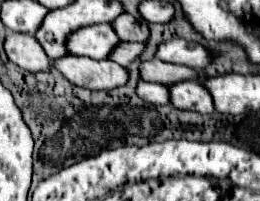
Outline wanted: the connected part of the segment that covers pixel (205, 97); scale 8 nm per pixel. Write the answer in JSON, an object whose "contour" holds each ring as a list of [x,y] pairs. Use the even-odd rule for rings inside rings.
{"contour":[[[182,81],[182,83],[170,85],[170,105],[178,107],[178,109],[196,111],[196,113],[214,111],[210,93],[196,81]]]}

